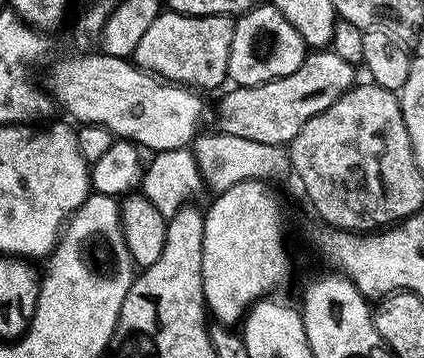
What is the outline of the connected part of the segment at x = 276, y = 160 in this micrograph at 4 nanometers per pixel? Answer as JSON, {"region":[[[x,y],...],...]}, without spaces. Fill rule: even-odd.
{"region":[[[220,132],[213,134],[198,133],[191,143],[191,149],[201,173],[202,183],[213,189],[214,195],[227,192],[240,182],[254,180],[270,180],[276,174],[289,174],[289,156],[285,146],[272,146],[271,144],[259,144],[255,140],[243,140],[243,136],[231,136]]]}

